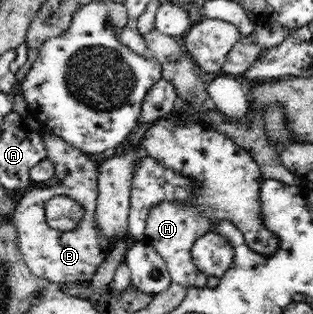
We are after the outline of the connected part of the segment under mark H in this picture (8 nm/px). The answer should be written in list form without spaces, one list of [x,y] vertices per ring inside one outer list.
[[[176,115],[158,119],[148,128],[141,147],[149,157],[165,167],[197,181],[197,191],[192,204],[161,202],[150,209],[143,242],[151,245],[164,259],[172,282],[194,289],[197,267],[191,257],[193,243],[204,234],[213,232],[217,222],[229,220],[243,231],[247,244],[259,255],[273,255],[279,248],[279,237],[264,224],[260,202],[261,182],[264,178],[259,165],[245,147],[235,144],[229,136],[205,123],[180,124]]]

